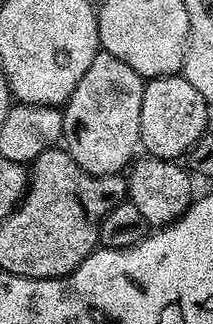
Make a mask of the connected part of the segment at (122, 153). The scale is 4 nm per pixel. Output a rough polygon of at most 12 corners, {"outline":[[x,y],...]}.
{"outline":[[99,51],[63,106],[91,175],[138,156],[146,82]]}

